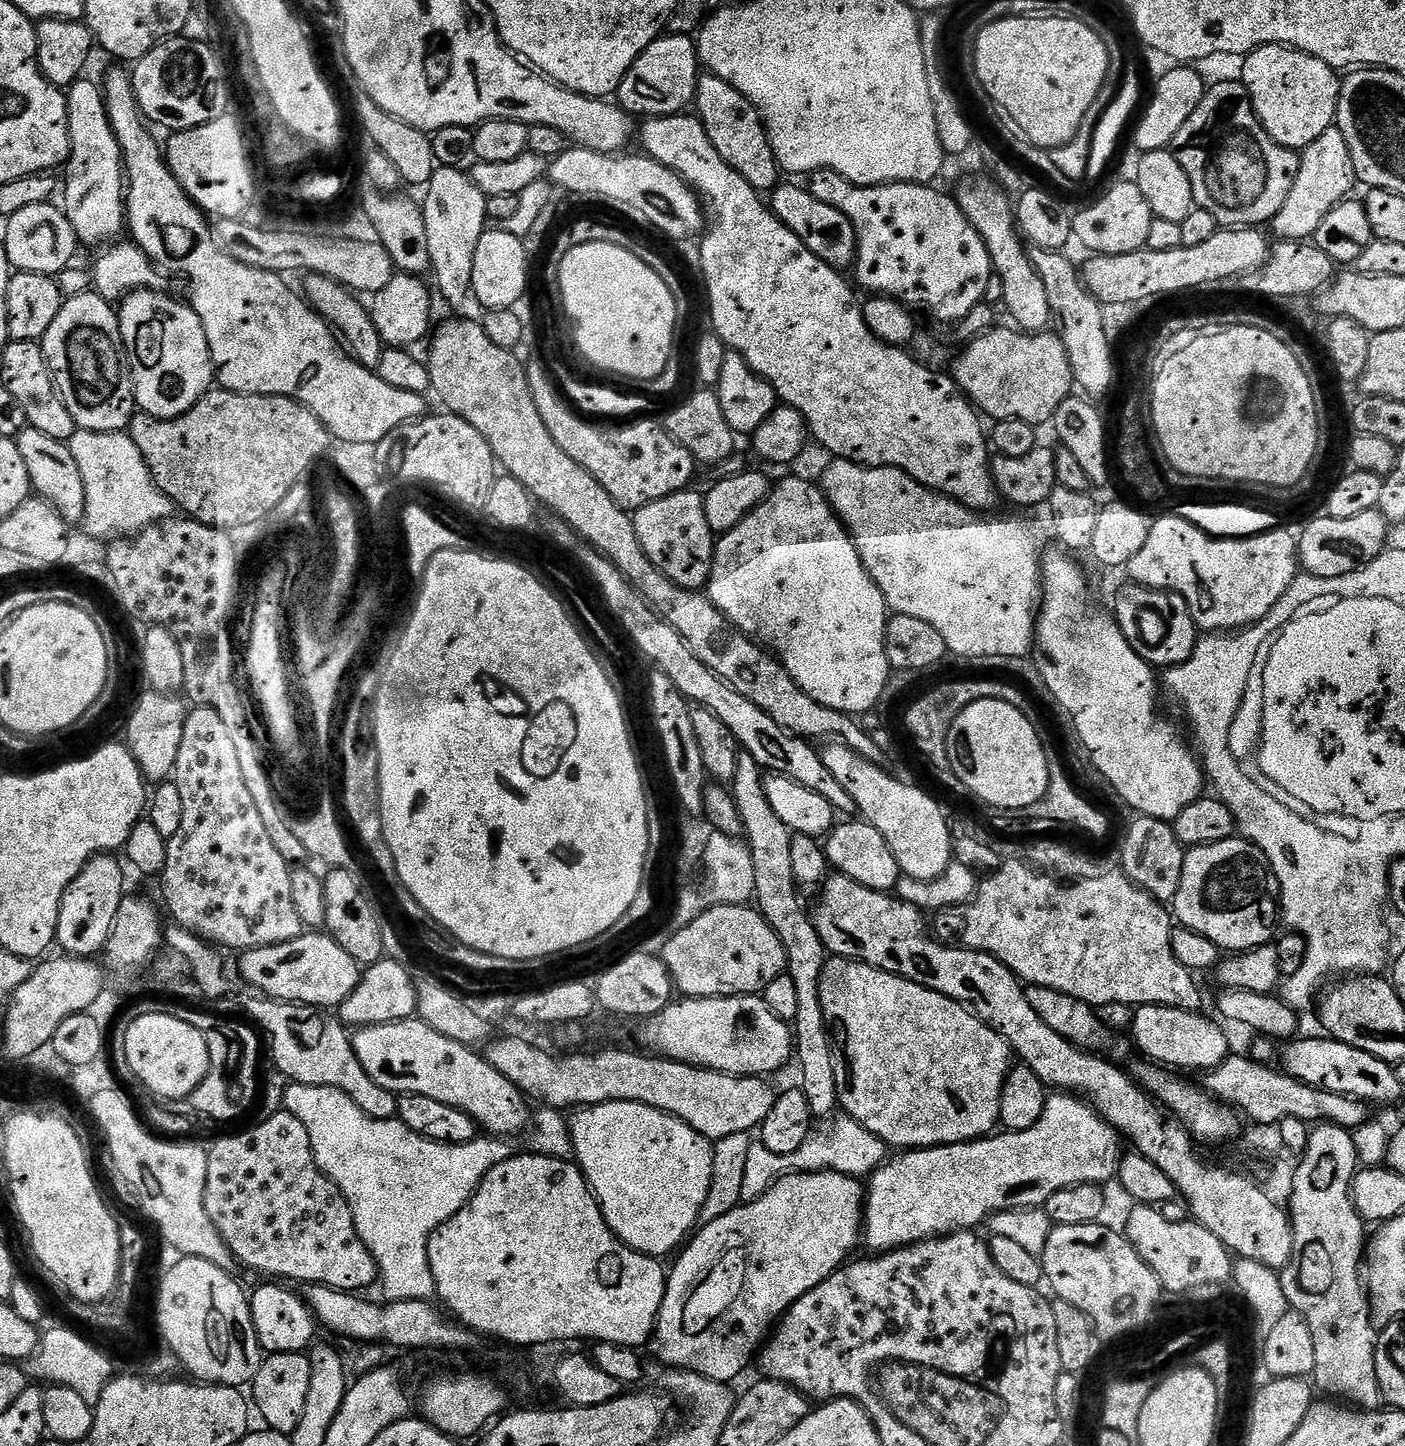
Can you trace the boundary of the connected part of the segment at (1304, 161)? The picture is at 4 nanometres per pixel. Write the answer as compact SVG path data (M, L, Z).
M1338 127L1322 130L1322 134L1299 153L1299 158L1298 178L1294 178L1294 186L1286 202L1282 202L1282 210L1278 210L1270 222L1271 235L1276 235L1277 241L1311 241L1318 226L1322 226L1326 214L1330 214L1334 206L1349 199L1353 195L1352 187L1358 184L1354 162L1350 158L1350 146L1346 146L1346 138L1342 138L1342 130Z

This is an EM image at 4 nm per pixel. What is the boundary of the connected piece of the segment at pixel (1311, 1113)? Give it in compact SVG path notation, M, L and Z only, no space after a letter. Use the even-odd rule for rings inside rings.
M1229 1055L1228 1059L1203 1077L1205 1080L1202 1084L1217 1100L1227 1104L1229 1108L1236 1109L1245 1121L1252 1120L1250 1122L1253 1125L1278 1125L1293 1116L1305 1122L1327 1122L1349 1130L1361 1128L1363 1124L1369 1123L1370 1108L1367 1103L1351 1100L1342 1094L1312 1088L1292 1076L1284 1075L1283 1071L1276 1069L1275 1072L1272 1066L1259 1064L1247 1055L1244 1056Z

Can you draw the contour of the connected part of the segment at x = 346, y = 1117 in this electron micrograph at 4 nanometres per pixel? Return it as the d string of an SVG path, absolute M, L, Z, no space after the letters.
M289 1083L284 1090L282 1108L283 1111L294 1114L294 1118L306 1126L316 1165L334 1181L346 1198L354 1214L354 1226L376 1259L378 1284L379 1287L384 1287L383 1299L388 1302L431 1301L436 1296L434 1263L428 1257L428 1243L431 1242L432 1235L460 1214L462 1206L470 1202L482 1178L486 1178L494 1165L506 1162L513 1156L513 1141L480 1134L470 1142L439 1144L419 1136L399 1118L370 1118L370 1114L358 1110L358 1106L354 1106L354 1102L342 1090L326 1086Z

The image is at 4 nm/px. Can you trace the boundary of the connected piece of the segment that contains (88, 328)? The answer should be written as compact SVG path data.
M94 290L86 292L78 292L69 295L63 301L58 310L58 318L54 318L54 322L50 322L50 330L46 330L42 341L44 357L48 363L48 368L52 372L52 381L56 383L56 390L60 403L66 406L66 410L70 410L70 418L74 418L77 429L86 432L122 432L131 424L134 415L134 397L132 394L132 373L126 367L126 353L124 351L124 343L122 342L122 334L120 333L120 317L117 309L113 307L109 301L103 300Z

